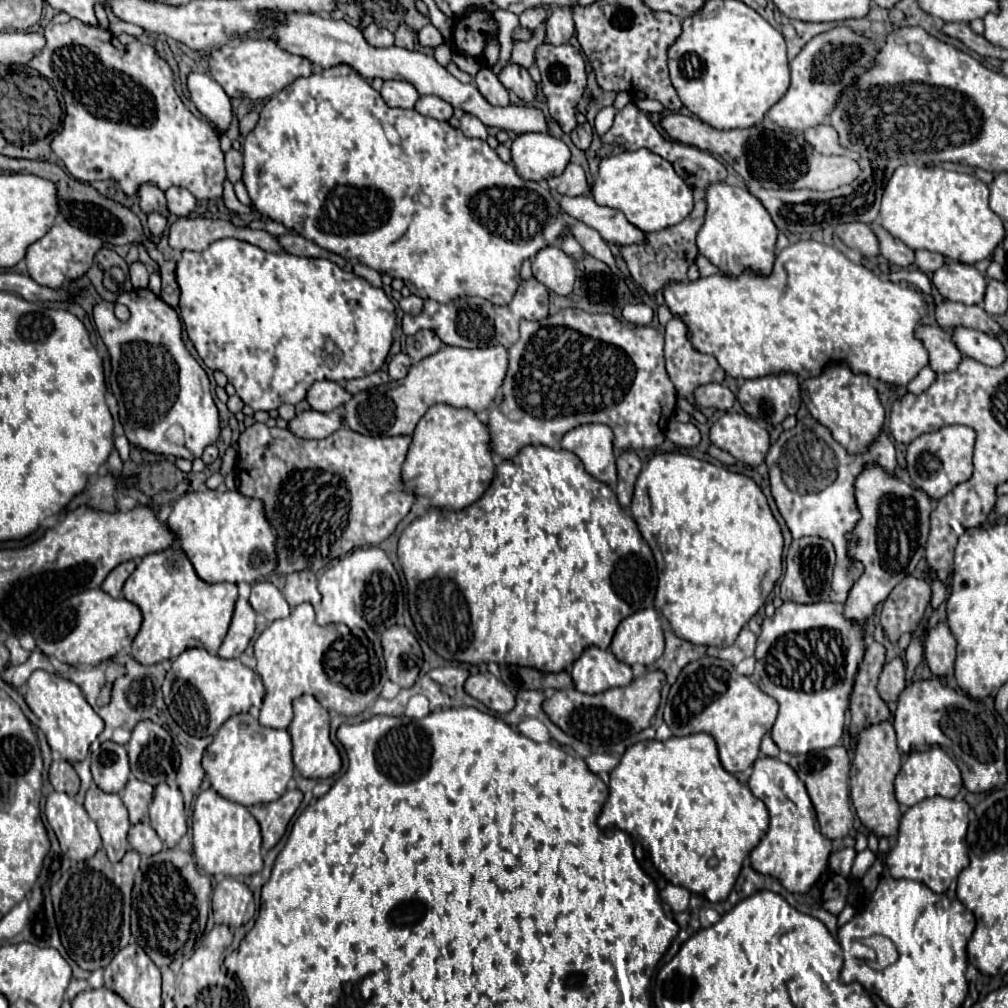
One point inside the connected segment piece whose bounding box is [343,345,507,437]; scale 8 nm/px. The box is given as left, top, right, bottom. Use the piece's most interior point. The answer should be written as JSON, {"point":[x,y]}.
{"point":[470,378]}

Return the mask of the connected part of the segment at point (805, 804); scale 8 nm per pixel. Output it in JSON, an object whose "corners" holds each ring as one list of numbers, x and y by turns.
{"corners":[[759,757,753,763,749,789,769,809,769,829,751,851,751,865,763,875,777,877,791,893,807,893,827,867,831,841,819,833,813,803,797,773,777,757]]}

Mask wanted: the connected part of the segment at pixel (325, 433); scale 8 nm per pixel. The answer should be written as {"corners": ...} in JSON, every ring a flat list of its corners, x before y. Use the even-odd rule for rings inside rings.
{"corners":[[305,411,289,421,289,429,305,439,325,439,343,425,343,419,337,411]]}

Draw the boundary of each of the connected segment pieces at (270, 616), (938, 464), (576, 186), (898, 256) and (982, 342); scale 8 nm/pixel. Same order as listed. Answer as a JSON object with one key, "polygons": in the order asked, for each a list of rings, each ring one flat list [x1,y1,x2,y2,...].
{"polygons":[[[257,581,251,585,249,603,267,621,289,617,289,603,281,595,281,591,269,581]],[[949,425,939,431,919,435,907,447,909,477,931,499,945,497,951,489,955,489,959,483,965,483,971,477,971,473,973,473,973,463,971,463,973,443,975,443,975,431,967,425]],[[569,163,567,169,563,171,563,175,551,177,547,182,550,189,561,193,561,195,569,195,569,197,591,195,591,187,585,179,585,171,575,163]],[[873,225,873,233,877,233,877,237,881,241,881,255,889,263,893,263,897,267,909,267,915,263,915,253,903,241,891,237,881,225]],[[953,329,953,339,957,341,957,347,963,355,973,357,983,365,999,367,1007,359,1001,341,989,337,987,333,977,333,975,329]]]}

